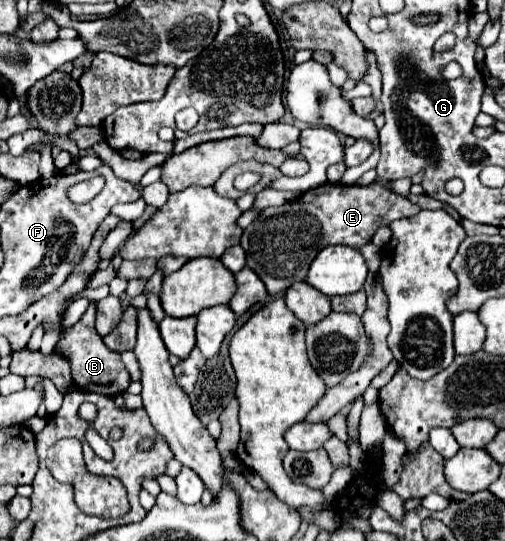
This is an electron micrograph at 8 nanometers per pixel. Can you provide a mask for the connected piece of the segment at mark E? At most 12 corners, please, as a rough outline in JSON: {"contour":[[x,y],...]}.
{"contour":[[326,181],[242,235],[272,297],[326,245],[360,249],[420,207],[380,183]]}

